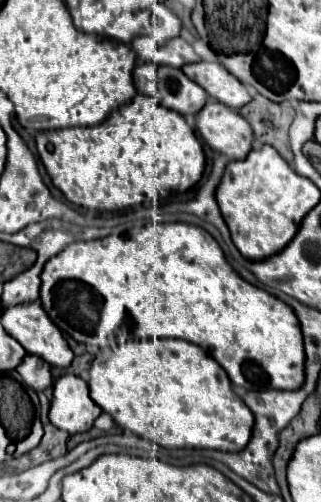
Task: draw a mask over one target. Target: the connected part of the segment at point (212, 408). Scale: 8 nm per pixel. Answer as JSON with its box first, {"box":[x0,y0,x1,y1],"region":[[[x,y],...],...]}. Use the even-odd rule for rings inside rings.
{"box":[89,339,253,453],"region":[[[143,339],[127,341],[117,349],[99,349],[89,367],[89,391],[93,401],[97,401],[117,425],[167,449],[197,447],[235,453],[245,447],[249,429],[253,427],[253,415],[233,393],[227,373],[203,349],[181,339]]]}

